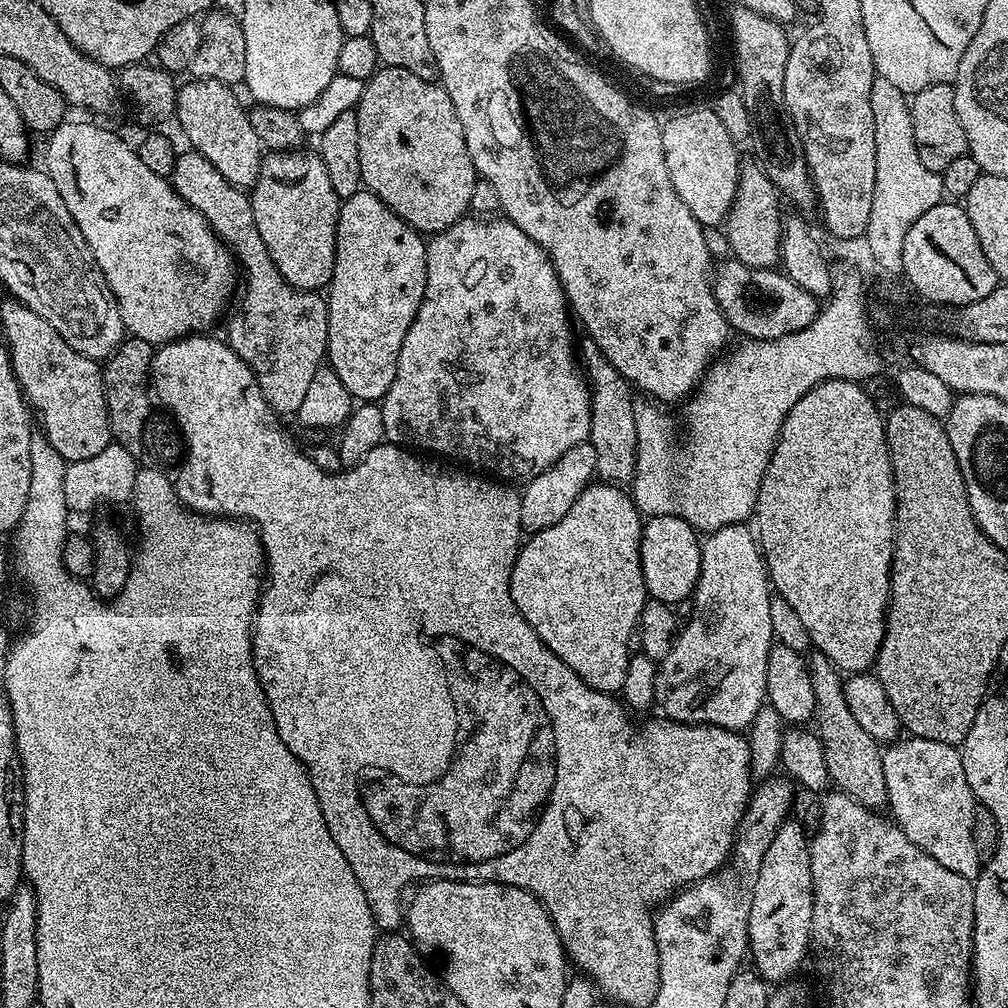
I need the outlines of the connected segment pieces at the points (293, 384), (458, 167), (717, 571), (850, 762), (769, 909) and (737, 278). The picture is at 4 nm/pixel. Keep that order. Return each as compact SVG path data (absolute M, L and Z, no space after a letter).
M194 150L181 151L170 177L172 189L216 231L232 253L248 289L241 291L240 312L228 320L226 342L256 374L262 398L281 418L295 417L314 374L328 355L328 301L319 291L304 292L290 286L274 266L254 226L251 199L236 188L211 162Z
M381 67L370 77L364 86L364 93L360 101L356 103L355 114L358 118L358 162L362 162L363 187L373 192L379 200L386 202L398 218L402 218L411 228L421 234L435 234L454 226L454 222L464 219L471 209L470 194L474 194L474 186L477 182L476 167L470 158L470 150L466 150L466 138L462 134L462 122L458 122L458 114L454 110L454 102L450 102L450 94L446 94L444 85L436 80L423 80L418 74L410 74L410 70L401 68Z
M747 523L722 526L717 532L709 532L703 537L700 553L702 554L702 592L704 601L695 609L694 615L688 624L679 629L676 644L666 654L666 658L659 661L656 669L656 700L664 703L663 715L669 720L676 720L679 724L713 724L719 728L729 728L732 732L748 730L754 722L754 716L766 702L766 658L770 658L770 650L774 643L772 627L770 626L770 602L774 592L768 579L768 566L764 563L764 553L760 551L757 537Z
M813 651L807 657L807 662L810 686L814 686L814 731L824 747L829 781L862 806L873 810L883 809L888 803L888 791L882 770L884 753L881 745L870 738L870 734L866 734L866 730L862 730L862 725L854 719L854 714L850 714L840 669L835 668L823 652Z
M795 818L785 820L784 824L778 830L778 834L774 834L774 842L770 842L770 850L766 850L766 854L762 858L762 870L758 870L758 882L754 882L754 894L750 902L750 918L748 919L748 946L750 949L750 960L754 965L755 971L759 973L761 979L767 981L769 985L776 986L781 982L787 981L800 968L800 963L807 957L810 952L810 941L812 939L812 871L810 870L810 847L809 833L804 833L804 828Z
M738 259L721 260L714 268L716 301L733 333L750 340L773 340L806 330L816 320L822 304L776 268L747 268Z

